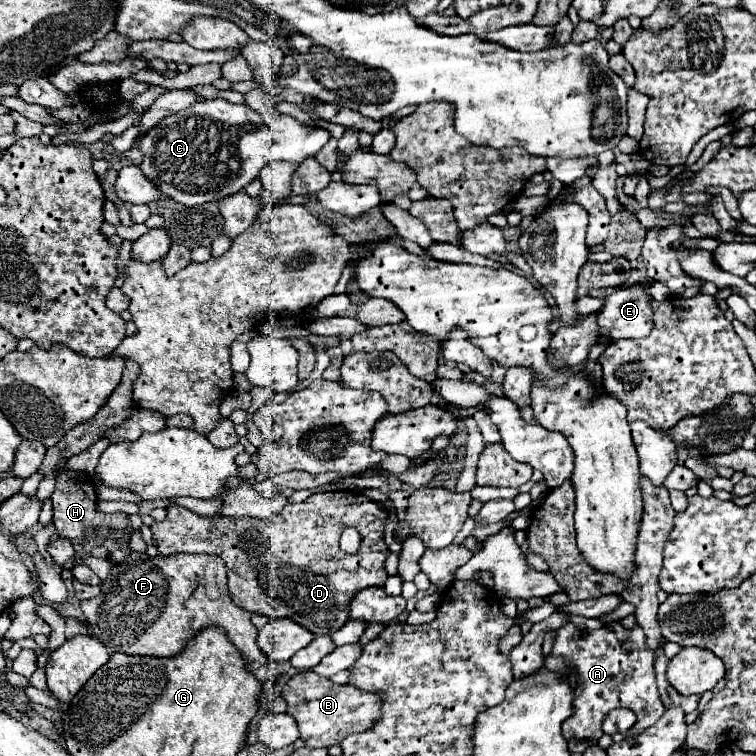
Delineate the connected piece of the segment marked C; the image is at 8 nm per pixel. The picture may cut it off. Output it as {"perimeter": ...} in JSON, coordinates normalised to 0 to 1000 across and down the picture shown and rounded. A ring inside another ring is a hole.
{"perimeter":[[[283,130],[220,153],[220,159],[188,177],[180,190],[190,201],[188,230],[217,259],[246,272],[262,272],[323,251],[362,212],[397,217],[402,209],[418,206],[437,183],[434,172],[399,164],[381,151],[370,153],[370,169],[360,169],[339,146]]]}

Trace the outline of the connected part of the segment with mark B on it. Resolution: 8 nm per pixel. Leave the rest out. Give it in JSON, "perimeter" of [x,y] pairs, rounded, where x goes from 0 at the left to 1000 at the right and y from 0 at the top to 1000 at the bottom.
{"perimeter":[[[413,886],[389,892],[373,910],[373,923],[381,931],[381,944],[389,947],[397,976],[407,989],[439,987],[468,968],[484,968],[495,963],[505,947],[505,921],[503,915],[481,915],[468,905],[442,905],[437,897],[421,894]]]}

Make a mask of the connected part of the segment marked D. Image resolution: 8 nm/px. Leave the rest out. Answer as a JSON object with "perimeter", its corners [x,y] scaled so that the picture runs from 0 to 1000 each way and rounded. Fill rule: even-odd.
{"perimeter":[[[471,648],[421,651],[397,667],[384,667],[384,717],[381,709],[376,709],[376,717],[370,717],[365,728],[354,725],[354,701],[347,688],[304,685],[294,680],[267,685],[241,669],[225,669],[220,688],[204,690],[198,701],[217,738],[241,730],[291,735],[302,754],[302,783],[312,802],[328,810],[344,810],[357,820],[381,815],[413,839],[437,841],[458,825],[463,788],[474,778],[508,775],[511,770],[511,680],[513,677],[505,675],[500,664]],[[458,696],[474,696],[479,709],[471,733],[458,733],[447,722]],[[386,706],[392,706],[392,712],[386,712]],[[397,706],[407,709],[397,712]]]}

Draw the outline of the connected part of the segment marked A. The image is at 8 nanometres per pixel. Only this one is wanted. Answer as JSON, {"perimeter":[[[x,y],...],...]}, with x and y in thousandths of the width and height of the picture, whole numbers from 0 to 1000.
{"perimeter":[[[841,825],[833,833],[831,847],[817,847],[815,836],[804,828],[783,836],[767,836],[765,831],[743,828],[733,844],[733,860],[720,870],[720,884],[749,894],[759,905],[757,947],[743,960],[749,979],[791,979],[796,974],[796,950],[812,937],[833,937],[841,944],[841,958],[831,967],[831,975],[844,974],[862,960],[876,944],[878,934],[868,913],[865,899],[865,862],[854,852],[849,831]]]}

